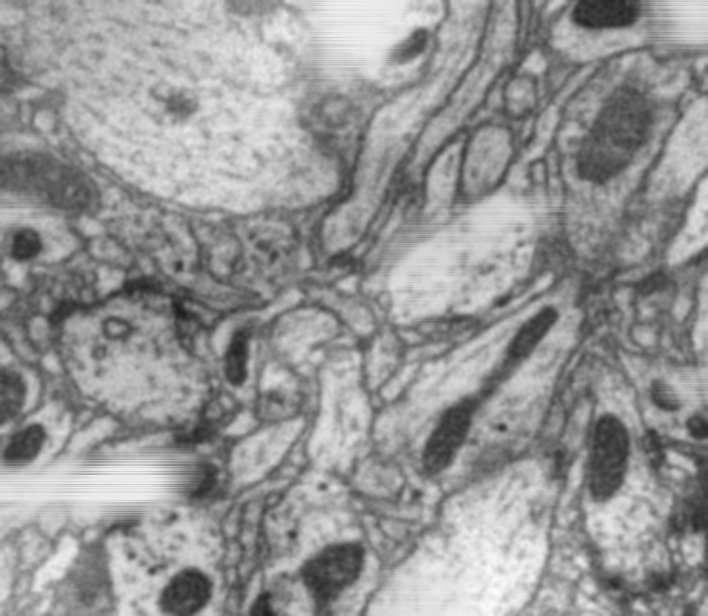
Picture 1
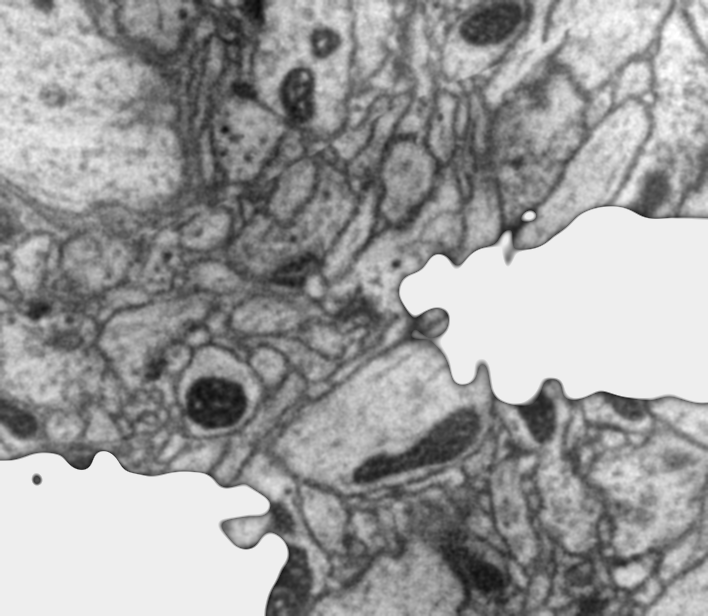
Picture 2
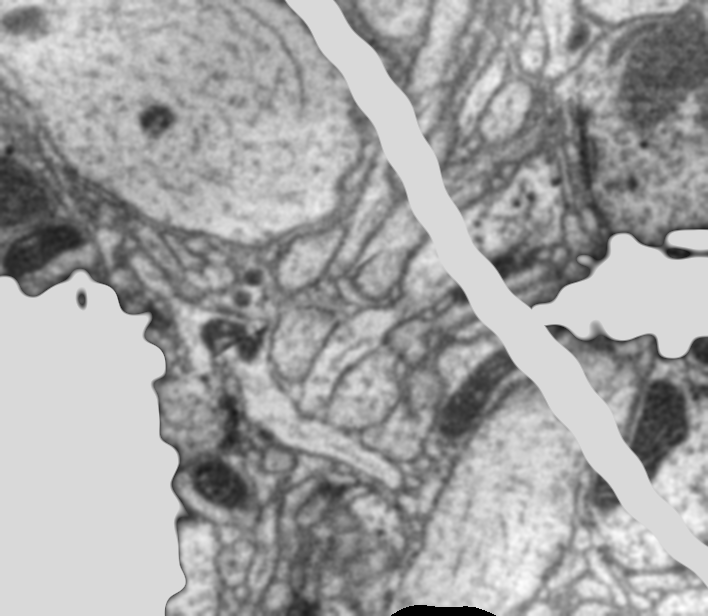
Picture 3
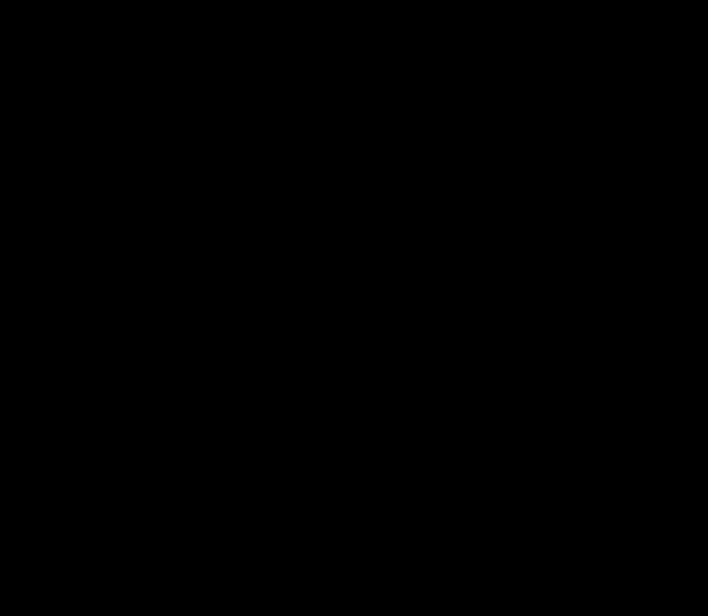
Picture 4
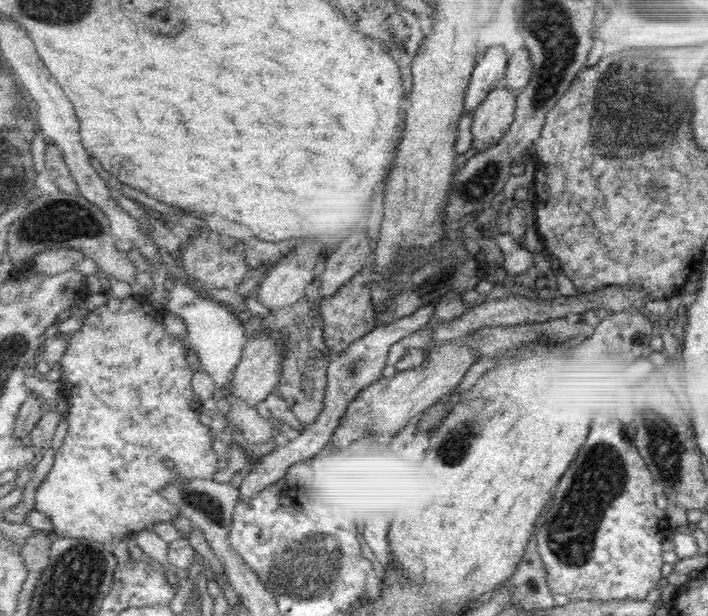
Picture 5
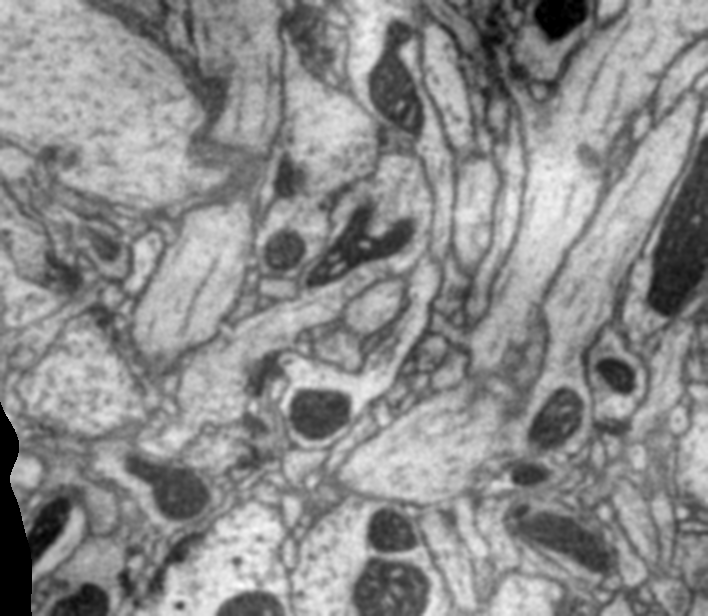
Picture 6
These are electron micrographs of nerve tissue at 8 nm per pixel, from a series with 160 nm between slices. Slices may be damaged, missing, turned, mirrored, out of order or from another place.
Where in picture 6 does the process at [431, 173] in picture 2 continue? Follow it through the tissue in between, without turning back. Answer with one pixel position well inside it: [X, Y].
[479, 181]

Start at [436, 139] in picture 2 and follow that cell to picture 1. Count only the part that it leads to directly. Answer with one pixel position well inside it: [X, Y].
[522, 93]

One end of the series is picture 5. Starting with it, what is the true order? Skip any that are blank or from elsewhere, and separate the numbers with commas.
5, 3, 1, 2, 6

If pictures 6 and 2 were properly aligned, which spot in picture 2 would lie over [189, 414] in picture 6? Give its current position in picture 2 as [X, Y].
[89, 387]

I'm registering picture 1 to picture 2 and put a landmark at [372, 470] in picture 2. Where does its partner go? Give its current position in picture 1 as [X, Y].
[432, 470]

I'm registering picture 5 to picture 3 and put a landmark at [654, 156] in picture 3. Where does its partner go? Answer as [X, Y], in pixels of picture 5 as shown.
[607, 200]

